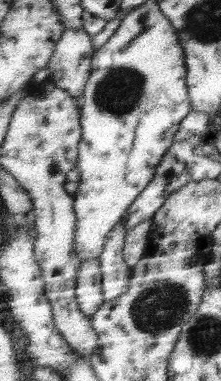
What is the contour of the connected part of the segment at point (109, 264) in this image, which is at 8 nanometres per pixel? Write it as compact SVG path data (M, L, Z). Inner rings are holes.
M127 215L109 236L108 244L100 257L104 273L104 296L106 301L120 299L128 292L129 284L134 276L134 268L128 265L124 249L128 236L128 229L124 225Z

